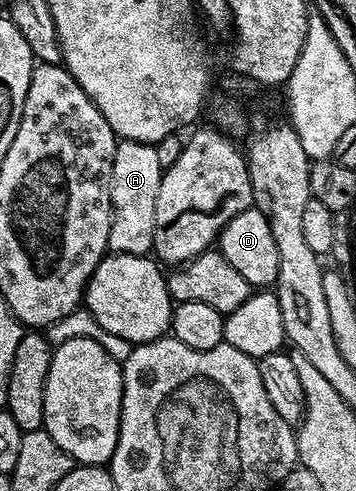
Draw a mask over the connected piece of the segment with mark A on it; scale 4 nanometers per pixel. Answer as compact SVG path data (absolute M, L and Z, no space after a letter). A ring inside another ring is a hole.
M119 139L112 166L112 182L110 183L110 206L114 217L110 223L108 242L111 253L147 255L154 247L154 227L156 226L156 194L160 194L160 182L164 169L160 166L160 157L154 145Z

